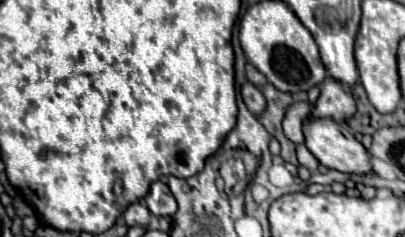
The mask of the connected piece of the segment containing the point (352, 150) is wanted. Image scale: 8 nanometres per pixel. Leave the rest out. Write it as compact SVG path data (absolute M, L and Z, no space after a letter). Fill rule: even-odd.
M314 119L314 121L304 121L304 137L306 137L306 147L310 153L328 169L336 169L348 175L372 175L372 157L364 149L364 145L348 133L346 123L336 123L332 119Z

